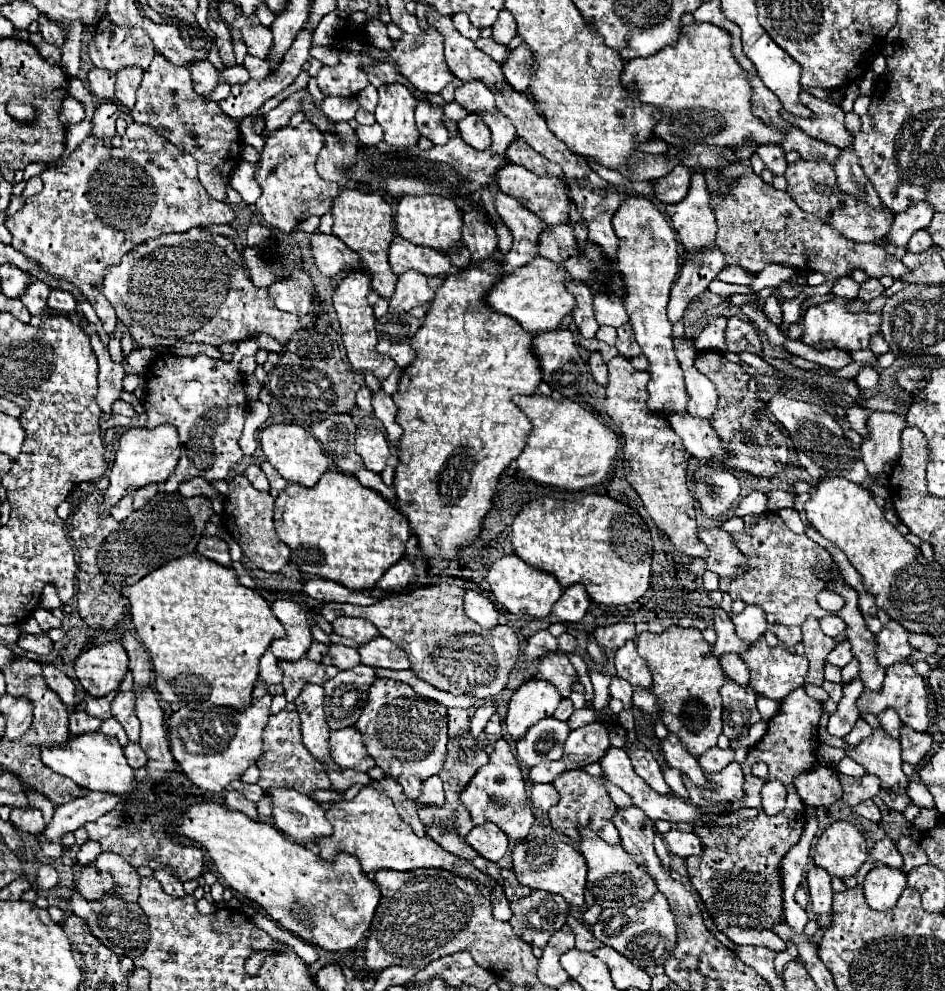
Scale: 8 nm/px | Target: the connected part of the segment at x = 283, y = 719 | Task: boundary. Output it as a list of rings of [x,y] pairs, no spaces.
[[[281,710],[279,714],[273,714],[269,718],[267,730],[265,730],[265,754],[259,758],[259,786],[271,788],[271,786],[295,786],[303,794],[311,794],[315,790],[327,790],[331,786],[329,776],[323,770],[323,764],[311,756],[311,752],[305,748],[301,738],[301,726],[299,726],[299,714],[293,710]]]

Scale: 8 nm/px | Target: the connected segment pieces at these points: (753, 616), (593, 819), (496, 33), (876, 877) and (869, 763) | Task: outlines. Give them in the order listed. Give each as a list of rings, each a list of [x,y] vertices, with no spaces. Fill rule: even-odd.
[[[747,606],[739,616],[733,616],[733,624],[735,624],[739,638],[745,640],[747,644],[757,642],[767,630],[763,610],[757,606]]]
[[[569,770],[569,772],[563,772],[555,778],[553,786],[557,788],[557,794],[559,794],[559,802],[555,806],[549,808],[549,820],[551,820],[551,826],[569,836],[573,842],[581,842],[581,832],[579,828],[589,828],[593,830],[597,836],[601,836],[603,840],[607,840],[607,844],[613,844],[613,846],[619,846],[621,844],[621,836],[619,836],[619,830],[617,826],[613,824],[613,816],[617,812],[617,806],[615,802],[611,800],[605,784],[603,784],[603,778],[595,778],[595,776],[589,776],[587,772],[583,770]]]
[[[501,10],[497,22],[493,24],[493,38],[499,44],[509,44],[517,34],[517,22],[515,16],[509,10]]]
[[[877,866],[867,874],[863,882],[865,900],[875,910],[887,910],[899,900],[905,886],[907,886],[907,876],[899,868]]]
[[[825,724],[819,726],[819,738],[825,742],[825,744],[831,744],[831,746],[839,746],[839,748],[845,748],[847,750],[847,756],[851,758],[857,758],[859,764],[865,766],[865,770],[869,774],[875,774],[879,780],[881,780],[881,800],[891,808],[891,810],[897,810],[897,812],[903,812],[907,806],[911,806],[911,798],[907,796],[907,786],[909,786],[909,778],[903,774],[903,760],[901,760],[901,744],[899,740],[891,738],[885,730],[873,730],[871,736],[867,736],[857,748],[849,748],[841,738],[831,738],[827,734],[827,728]]]

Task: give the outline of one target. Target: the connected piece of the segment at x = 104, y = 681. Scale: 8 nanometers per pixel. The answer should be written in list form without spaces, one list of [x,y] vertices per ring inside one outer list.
[[[119,642],[89,644],[75,658],[75,672],[91,696],[105,696],[119,688],[127,664],[127,652]]]

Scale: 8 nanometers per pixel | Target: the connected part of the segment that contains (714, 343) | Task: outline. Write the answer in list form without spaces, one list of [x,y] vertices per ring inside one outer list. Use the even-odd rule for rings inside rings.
[[[717,318],[709,323],[695,339],[696,349],[699,352],[707,350],[726,351],[725,324],[727,324],[727,318]]]

